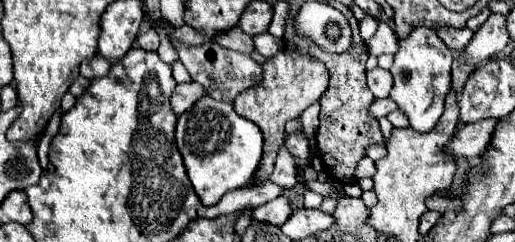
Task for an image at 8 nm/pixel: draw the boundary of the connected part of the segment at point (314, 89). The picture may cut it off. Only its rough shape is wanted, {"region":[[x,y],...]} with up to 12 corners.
{"region":[[277,52],[235,112],[263,132],[255,184],[269,180],[285,124],[325,92],[325,66]]}

